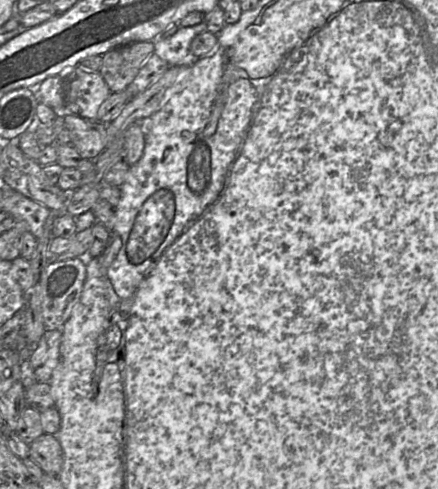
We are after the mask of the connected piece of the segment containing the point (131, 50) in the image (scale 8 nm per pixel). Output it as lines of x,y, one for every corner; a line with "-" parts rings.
152,41
134,42
105,53
99,72
111,93
125,90
153,53

